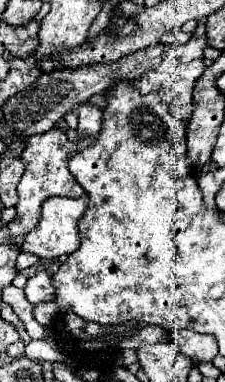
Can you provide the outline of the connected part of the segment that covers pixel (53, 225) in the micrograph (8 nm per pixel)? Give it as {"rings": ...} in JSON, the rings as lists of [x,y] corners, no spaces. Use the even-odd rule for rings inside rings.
{"rings":[[[82,195],[80,199],[66,199],[66,197],[50,197],[42,203],[42,213],[38,225],[24,237],[22,251],[34,253],[42,259],[52,259],[60,255],[70,255],[80,247],[80,235],[78,235],[78,219],[86,213],[88,207],[88,195]]]}

